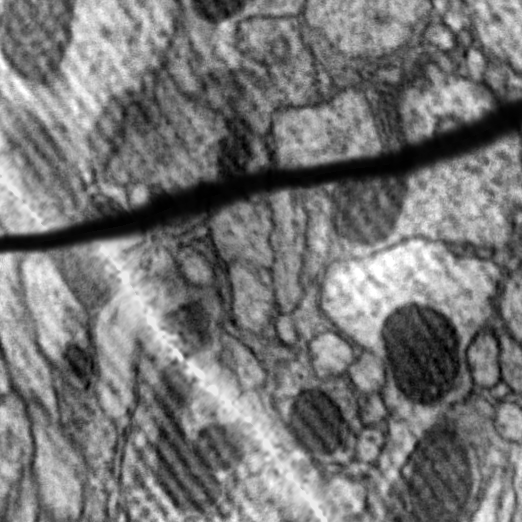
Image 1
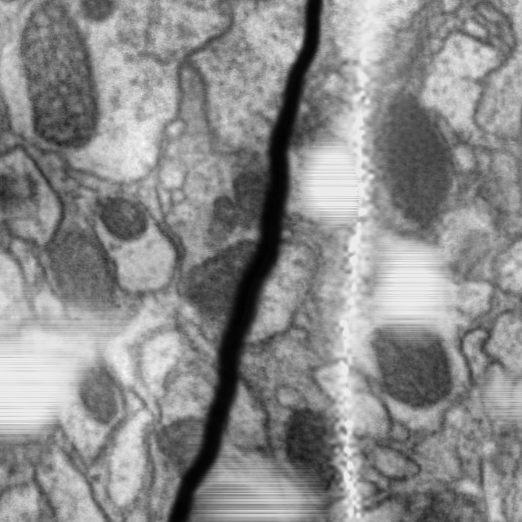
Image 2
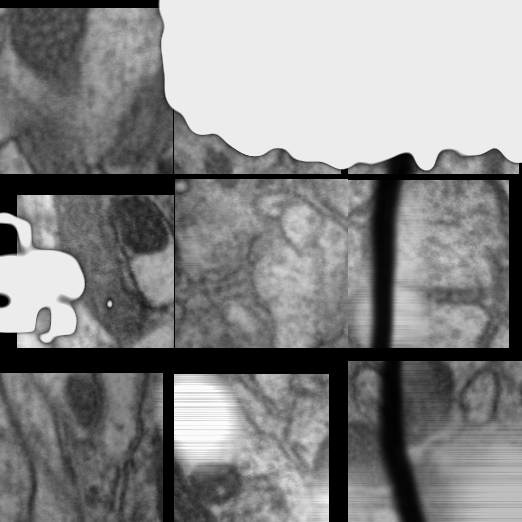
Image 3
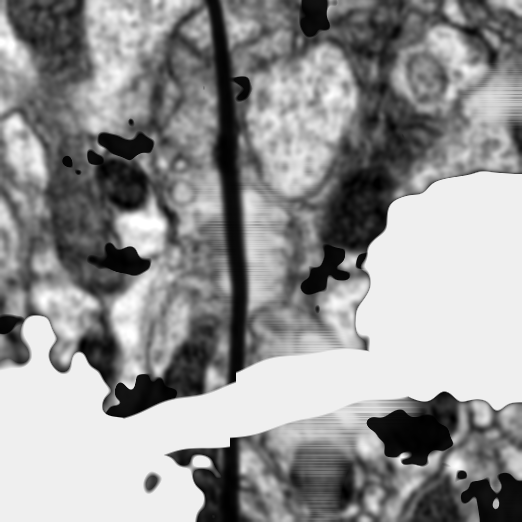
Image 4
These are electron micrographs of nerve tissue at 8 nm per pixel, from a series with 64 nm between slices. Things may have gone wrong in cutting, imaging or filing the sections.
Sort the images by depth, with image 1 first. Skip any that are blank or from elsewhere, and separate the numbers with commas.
1, 3, 4, 2

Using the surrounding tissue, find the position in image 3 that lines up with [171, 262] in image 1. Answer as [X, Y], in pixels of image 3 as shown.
[208, 303]

